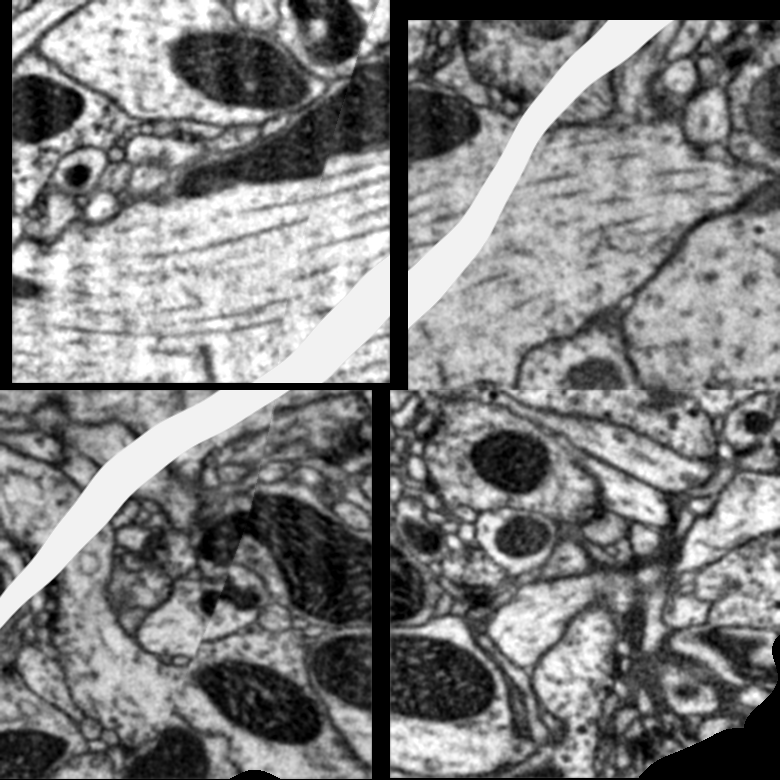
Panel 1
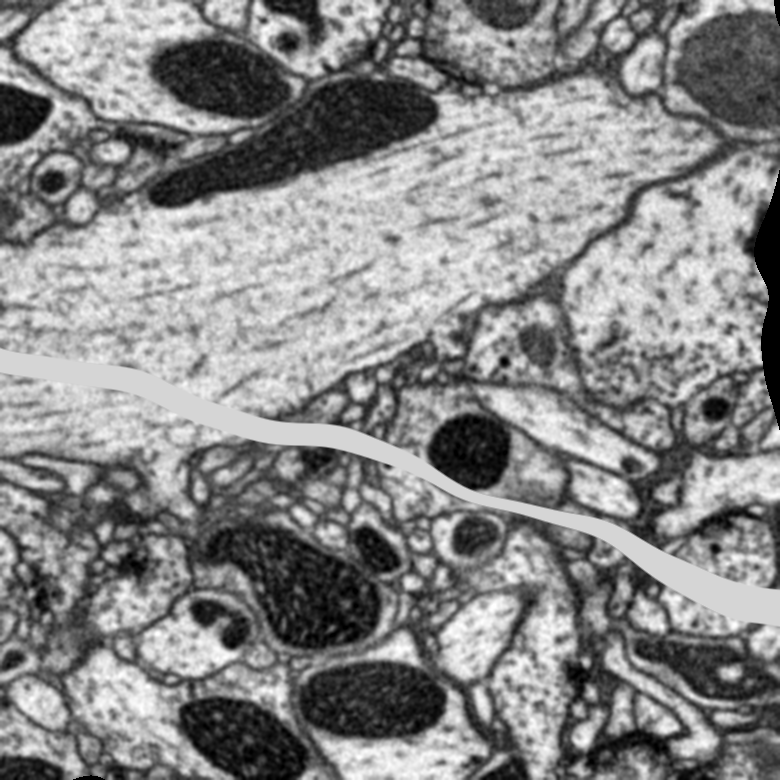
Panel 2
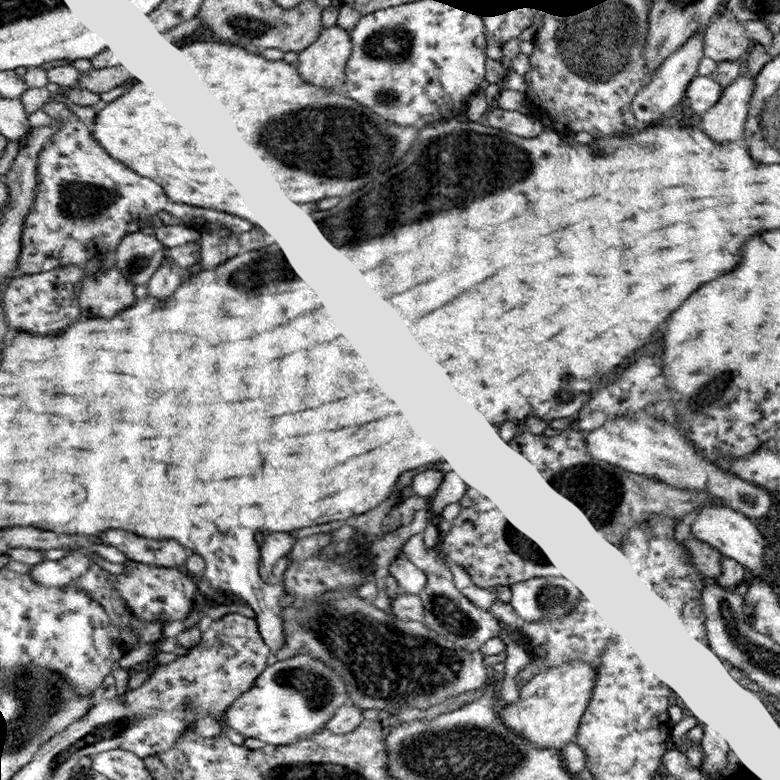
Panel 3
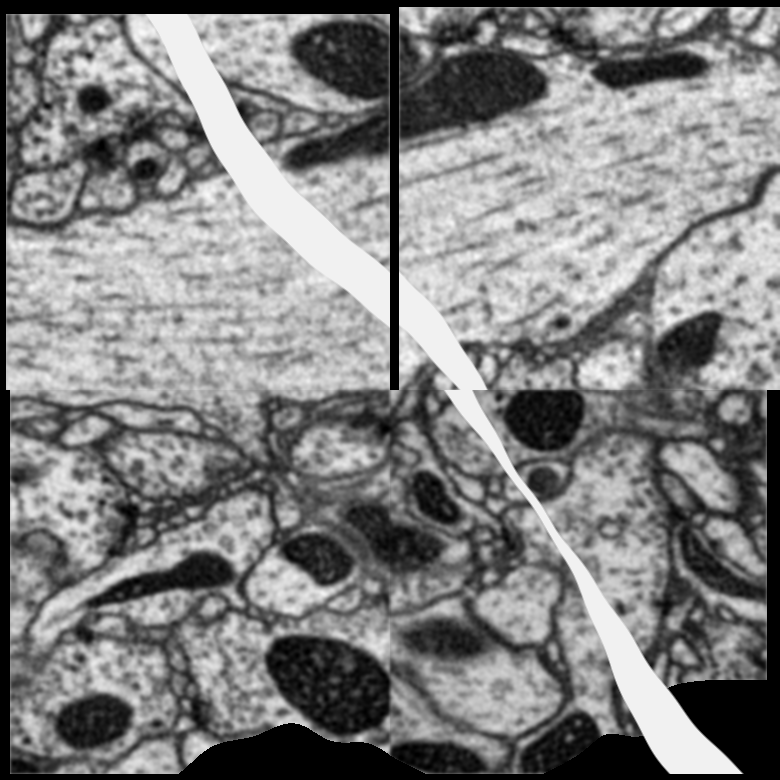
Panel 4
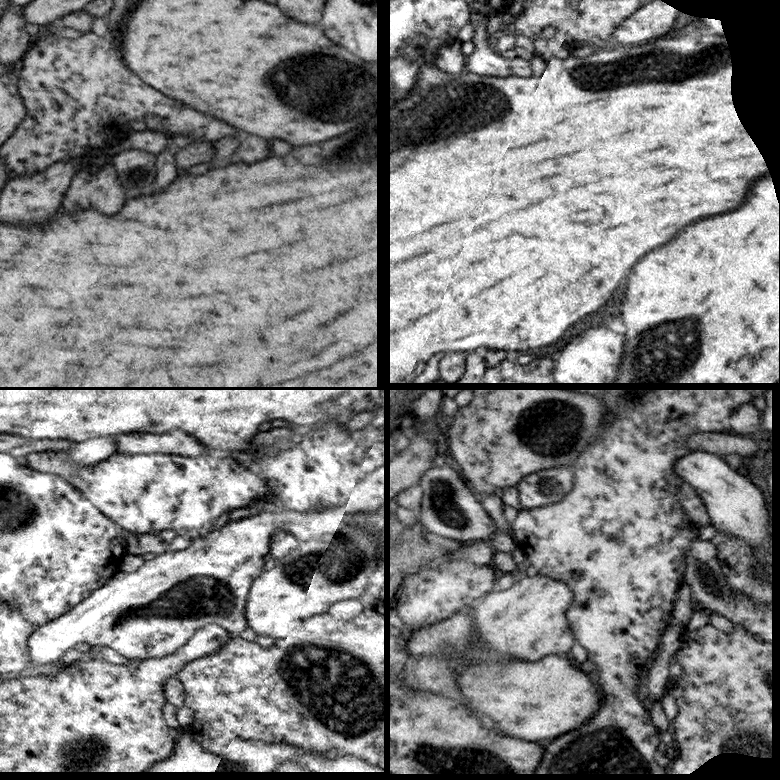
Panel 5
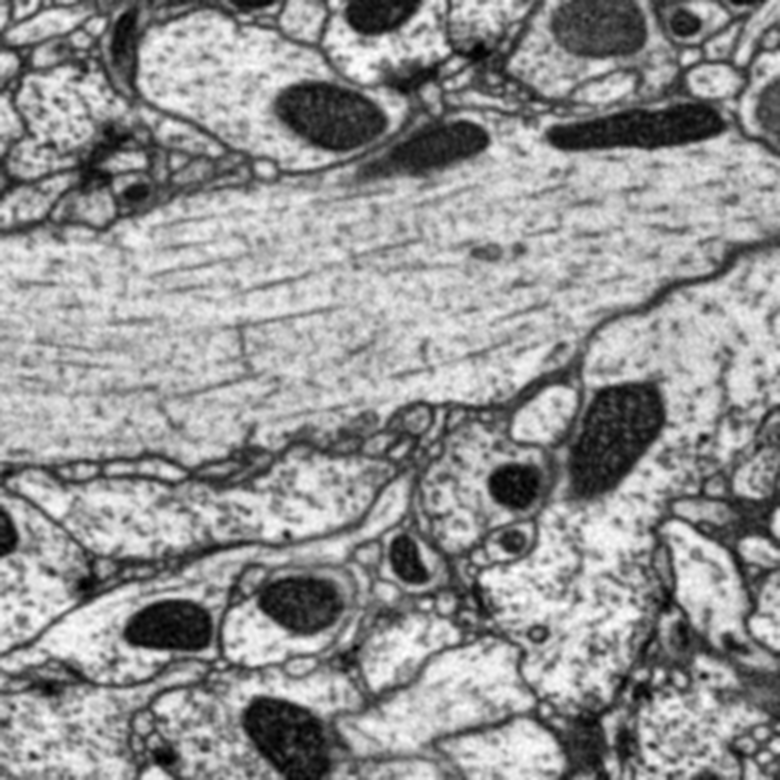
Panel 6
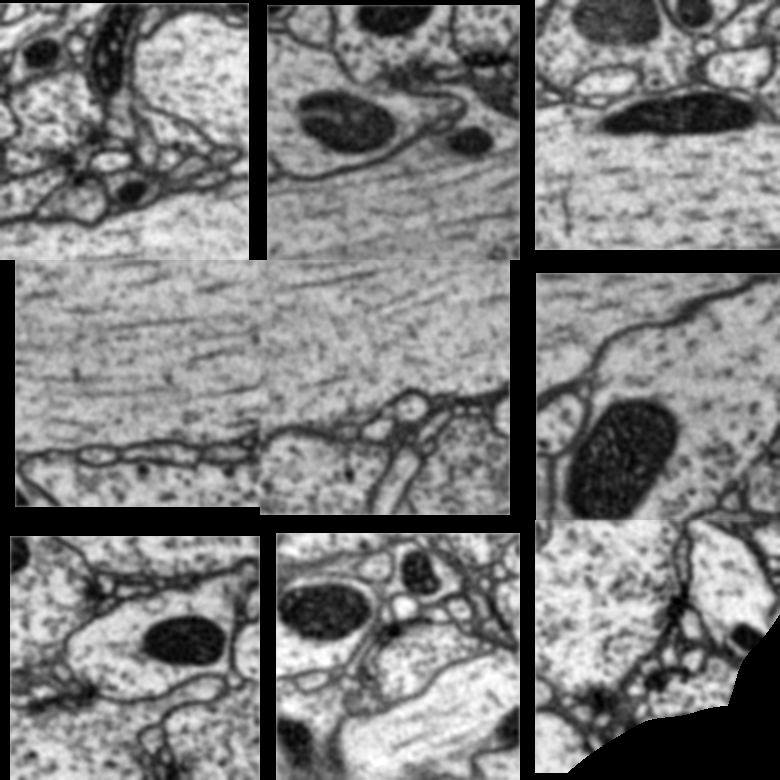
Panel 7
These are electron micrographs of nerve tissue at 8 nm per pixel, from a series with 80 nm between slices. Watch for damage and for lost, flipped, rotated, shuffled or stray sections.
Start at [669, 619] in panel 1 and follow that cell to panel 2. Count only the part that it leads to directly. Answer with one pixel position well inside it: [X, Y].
[648, 615]

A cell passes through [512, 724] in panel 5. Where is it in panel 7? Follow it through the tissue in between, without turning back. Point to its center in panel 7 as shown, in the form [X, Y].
[548, 751]

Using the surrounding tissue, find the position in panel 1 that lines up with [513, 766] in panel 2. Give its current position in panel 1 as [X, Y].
[552, 755]

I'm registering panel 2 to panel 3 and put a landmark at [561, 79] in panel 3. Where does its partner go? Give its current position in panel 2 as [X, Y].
[471, 25]

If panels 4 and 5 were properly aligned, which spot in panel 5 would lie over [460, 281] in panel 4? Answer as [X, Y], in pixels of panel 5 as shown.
[429, 310]

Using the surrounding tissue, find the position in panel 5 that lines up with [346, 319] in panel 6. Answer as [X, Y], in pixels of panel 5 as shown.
[358, 290]

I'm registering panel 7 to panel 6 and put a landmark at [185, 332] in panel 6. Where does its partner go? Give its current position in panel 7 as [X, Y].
[199, 319]

